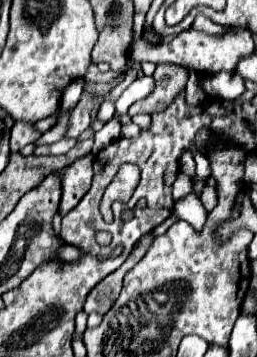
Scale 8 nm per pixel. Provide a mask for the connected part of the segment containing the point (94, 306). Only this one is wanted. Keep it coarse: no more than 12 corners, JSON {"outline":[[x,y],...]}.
{"outline":[[153,234],[139,248],[119,270],[89,292],[83,310],[105,314],[121,292],[123,276],[147,252]]}

